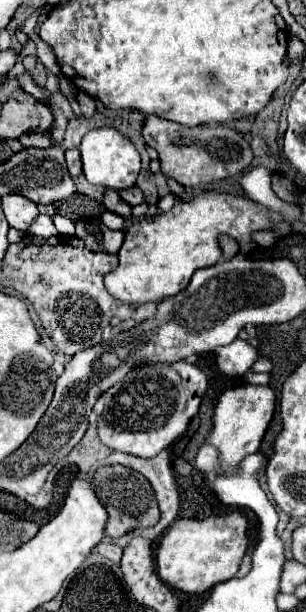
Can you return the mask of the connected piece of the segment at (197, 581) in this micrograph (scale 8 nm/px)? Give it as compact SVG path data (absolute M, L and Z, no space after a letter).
M232 512L224 518L174 520L166 528L156 548L156 568L160 580L176 590L190 594L202 594L218 582L230 580L238 572L238 566L248 548L246 528L248 522L238 512Z

